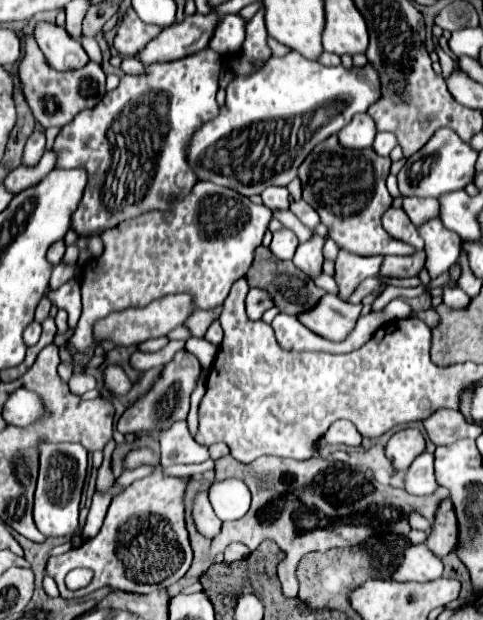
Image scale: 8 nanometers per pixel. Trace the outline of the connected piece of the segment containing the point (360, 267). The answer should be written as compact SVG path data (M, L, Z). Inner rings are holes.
M340 251L336 259L336 275L334 275L340 289L338 291L340 299L348 299L348 295L356 289L356 283L364 281L366 277L376 277L382 261L384 261L384 255L362 257L356 253Z

